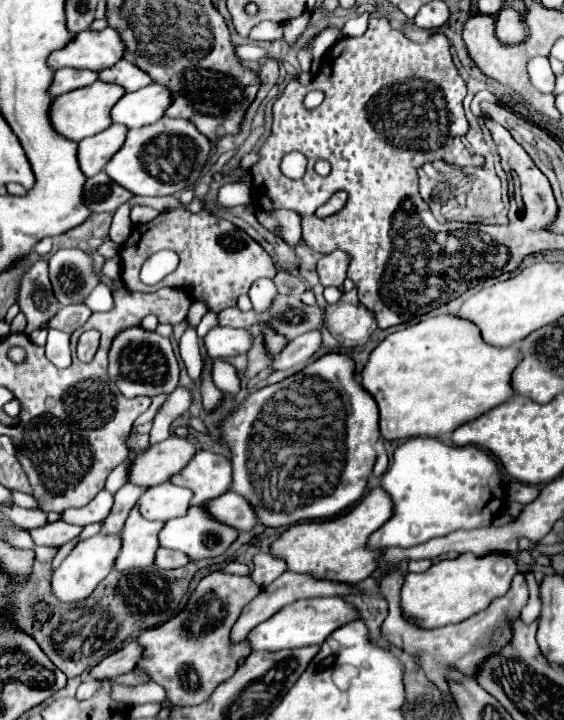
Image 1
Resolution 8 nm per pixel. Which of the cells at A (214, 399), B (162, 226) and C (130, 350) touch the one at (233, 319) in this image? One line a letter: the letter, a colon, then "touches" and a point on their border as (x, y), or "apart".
A: apart
B: touches (226, 307)
C: apart

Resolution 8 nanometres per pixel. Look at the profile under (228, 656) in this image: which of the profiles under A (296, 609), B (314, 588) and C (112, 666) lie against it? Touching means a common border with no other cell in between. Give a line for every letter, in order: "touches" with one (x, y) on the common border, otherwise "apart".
A: touches (248, 646)
B: touches (237, 618)
C: touches (140, 653)

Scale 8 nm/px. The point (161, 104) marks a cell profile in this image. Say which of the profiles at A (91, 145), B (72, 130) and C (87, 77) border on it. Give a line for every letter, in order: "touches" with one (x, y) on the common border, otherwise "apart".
A: touches (121, 125)
B: touches (111, 106)
C: apart

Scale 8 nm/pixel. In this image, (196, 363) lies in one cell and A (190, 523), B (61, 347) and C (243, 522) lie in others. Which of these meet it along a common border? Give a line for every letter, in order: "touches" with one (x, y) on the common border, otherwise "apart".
A: apart
B: apart
C: apart

